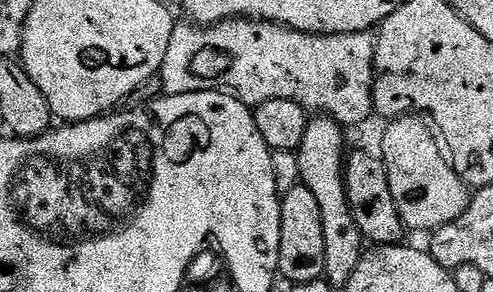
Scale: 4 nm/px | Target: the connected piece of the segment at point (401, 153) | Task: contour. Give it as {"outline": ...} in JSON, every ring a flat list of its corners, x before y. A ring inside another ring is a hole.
{"outline":[[415,113,390,120,383,131,381,158,389,173,389,189,393,189,393,201,397,201,404,228,408,232,434,233,465,213,469,188,451,166,436,132,422,121]]}

